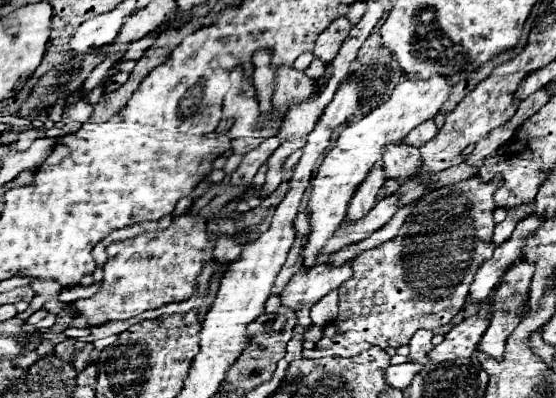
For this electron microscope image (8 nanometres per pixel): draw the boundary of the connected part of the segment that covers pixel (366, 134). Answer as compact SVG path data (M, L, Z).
M404 77L396 85L392 97L384 105L374 109L364 119L348 125L340 133L334 149L326 153L326 157L318 169L318 175L314 177L314 183L312 183L312 193L310 193L310 201L306 207L306 213L310 217L310 235L306 237L304 251L302 251L304 267L316 265L318 249L322 249L322 245L326 245L326 239L330 239L334 235L334 231L340 227L340 223L344 221L350 199L354 197L358 185L362 185L362 181L366 181L370 169L382 157L386 145L400 143L414 127L432 119L440 111L442 103L448 99L450 89L452 89L450 83L452 83L452 79L448 79L448 77L432 77L428 81L422 81L416 77Z

